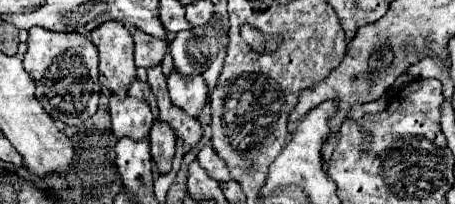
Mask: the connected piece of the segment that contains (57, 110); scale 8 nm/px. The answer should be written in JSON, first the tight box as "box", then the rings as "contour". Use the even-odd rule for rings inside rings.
{"box":[25,27,99,125],"contour":[[[43,27],[29,29],[25,53],[25,69],[35,81],[37,97],[43,109],[65,125],[77,125],[77,115],[87,111],[87,119],[97,113],[99,107],[99,69],[97,69],[97,47],[89,37],[79,33],[53,33]]]}

